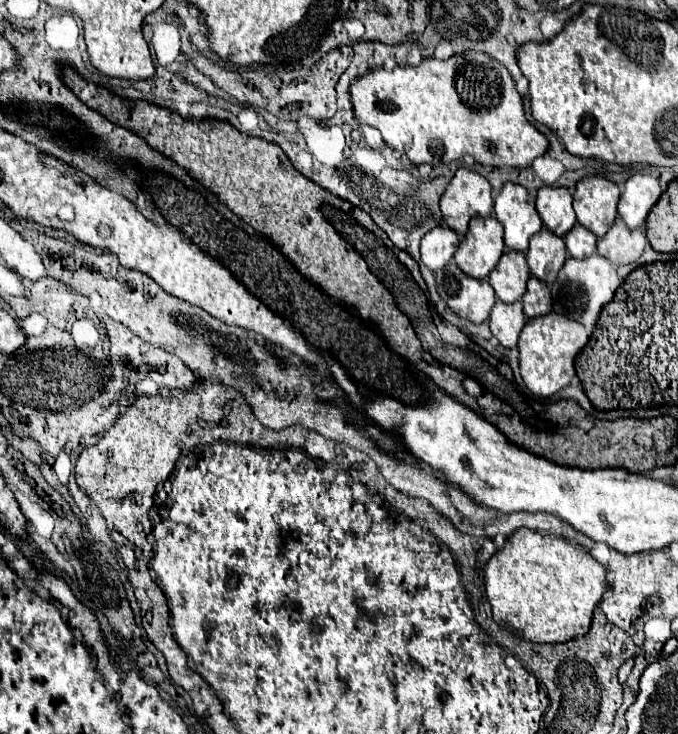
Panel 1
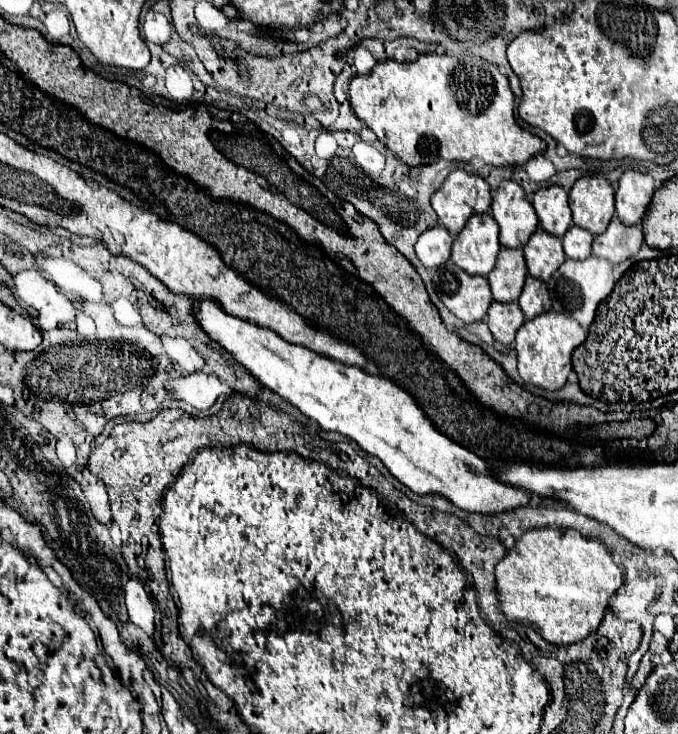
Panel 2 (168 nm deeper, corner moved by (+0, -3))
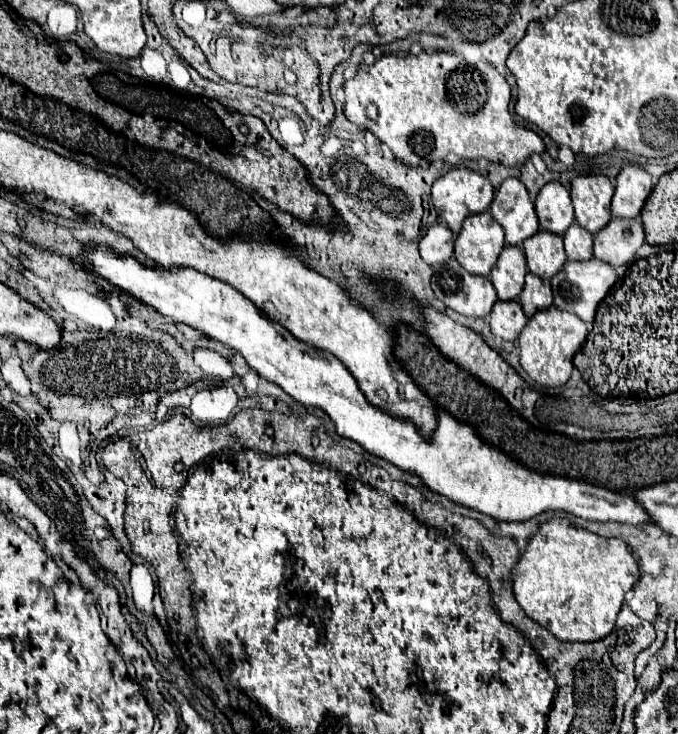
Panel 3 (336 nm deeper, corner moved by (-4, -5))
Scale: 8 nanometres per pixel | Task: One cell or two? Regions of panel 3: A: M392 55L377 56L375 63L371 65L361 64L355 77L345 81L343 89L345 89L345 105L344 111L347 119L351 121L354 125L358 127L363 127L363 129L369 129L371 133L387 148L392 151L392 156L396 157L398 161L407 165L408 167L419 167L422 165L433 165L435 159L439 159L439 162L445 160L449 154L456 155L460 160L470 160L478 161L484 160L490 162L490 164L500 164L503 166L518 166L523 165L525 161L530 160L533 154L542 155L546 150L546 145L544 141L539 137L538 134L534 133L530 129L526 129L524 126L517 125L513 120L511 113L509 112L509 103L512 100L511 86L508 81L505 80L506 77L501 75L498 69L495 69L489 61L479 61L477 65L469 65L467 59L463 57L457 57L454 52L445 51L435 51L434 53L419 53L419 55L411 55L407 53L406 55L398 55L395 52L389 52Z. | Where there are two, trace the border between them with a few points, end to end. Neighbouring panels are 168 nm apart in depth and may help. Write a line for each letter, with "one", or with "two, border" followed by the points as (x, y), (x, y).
A: one

